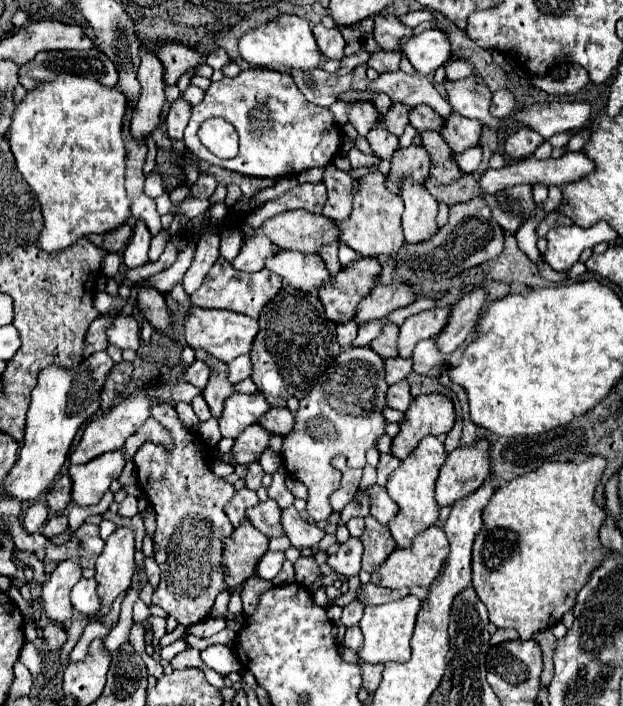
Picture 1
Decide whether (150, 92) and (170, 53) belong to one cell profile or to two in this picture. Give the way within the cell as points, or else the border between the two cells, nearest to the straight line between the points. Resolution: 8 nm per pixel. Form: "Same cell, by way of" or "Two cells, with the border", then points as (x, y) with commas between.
Two cells, with the border (156, 52), (156, 55), (159, 57), (159, 60), (163, 62), (163, 80), (166, 85)

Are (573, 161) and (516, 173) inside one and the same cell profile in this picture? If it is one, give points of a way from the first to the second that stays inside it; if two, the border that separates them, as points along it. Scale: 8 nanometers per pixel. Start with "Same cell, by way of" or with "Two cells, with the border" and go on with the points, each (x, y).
Same cell, by way of (547, 178)

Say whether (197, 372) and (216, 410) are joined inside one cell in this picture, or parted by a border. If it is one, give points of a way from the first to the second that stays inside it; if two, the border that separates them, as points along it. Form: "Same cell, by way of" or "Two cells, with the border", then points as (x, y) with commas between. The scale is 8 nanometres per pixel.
Two cells, with the border (196, 359), (202, 360), (204, 363), (207, 363), (212, 370), (212, 374), (210, 375), (209, 381), (203, 389)

